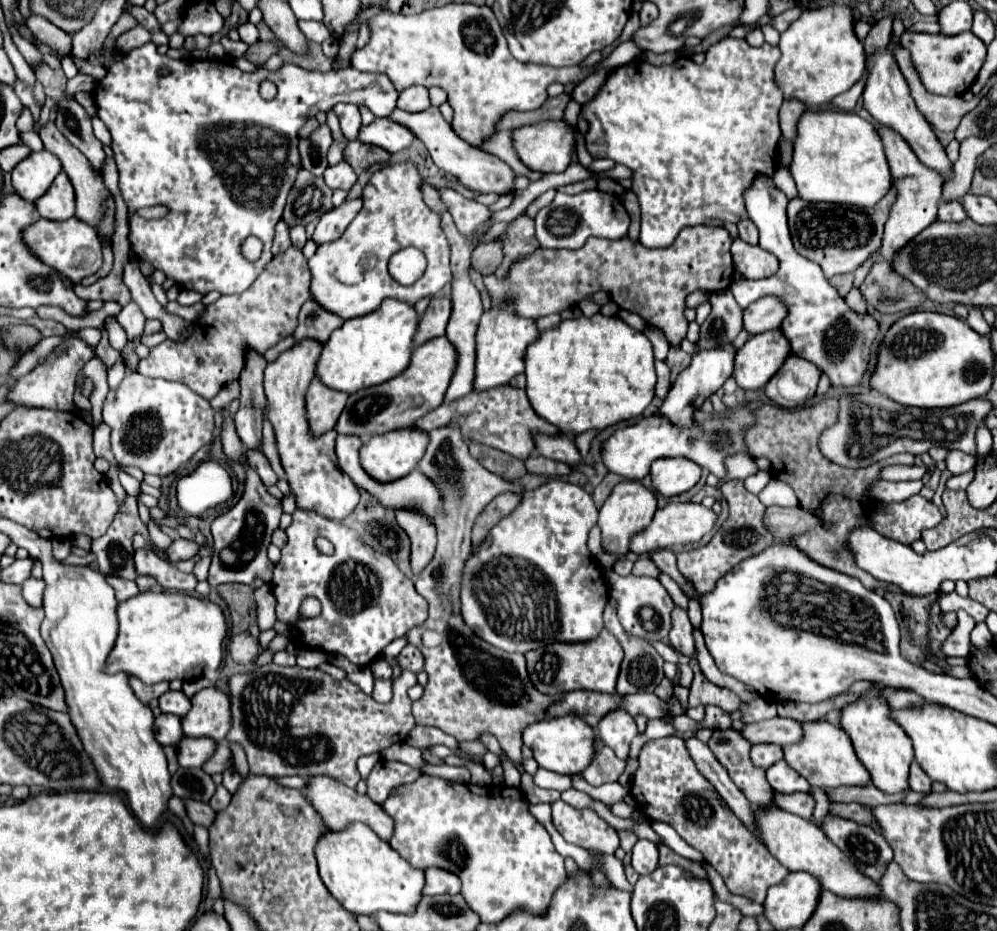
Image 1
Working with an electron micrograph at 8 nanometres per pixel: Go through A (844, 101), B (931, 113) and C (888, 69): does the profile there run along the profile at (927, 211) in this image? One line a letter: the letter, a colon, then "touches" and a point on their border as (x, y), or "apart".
A: apart
B: apart
C: touches (912, 150)

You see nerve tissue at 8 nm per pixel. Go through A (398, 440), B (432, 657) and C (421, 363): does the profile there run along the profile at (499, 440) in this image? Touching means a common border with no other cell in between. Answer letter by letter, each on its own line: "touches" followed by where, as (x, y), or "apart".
A: touches (420, 429)
B: touches (456, 429)
C: touches (427, 413)

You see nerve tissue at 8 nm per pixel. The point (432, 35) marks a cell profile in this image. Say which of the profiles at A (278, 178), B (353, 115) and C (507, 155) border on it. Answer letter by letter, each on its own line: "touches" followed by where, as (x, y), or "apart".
A: touches (376, 74)
B: apart
C: touches (488, 138)

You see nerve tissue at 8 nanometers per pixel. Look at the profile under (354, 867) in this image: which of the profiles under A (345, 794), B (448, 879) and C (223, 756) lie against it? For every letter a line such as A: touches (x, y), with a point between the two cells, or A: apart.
A: touches (363, 824)
B: touches (424, 883)
C: apart

